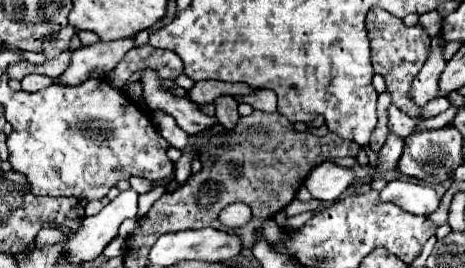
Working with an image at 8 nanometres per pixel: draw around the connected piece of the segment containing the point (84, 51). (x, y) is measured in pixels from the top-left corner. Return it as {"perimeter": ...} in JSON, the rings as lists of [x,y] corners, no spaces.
{"perimeter":[[[133,38],[97,42],[93,46],[81,46],[73,50],[67,70],[59,76],[59,84],[77,86],[93,76],[105,78],[131,48],[133,48]]]}

